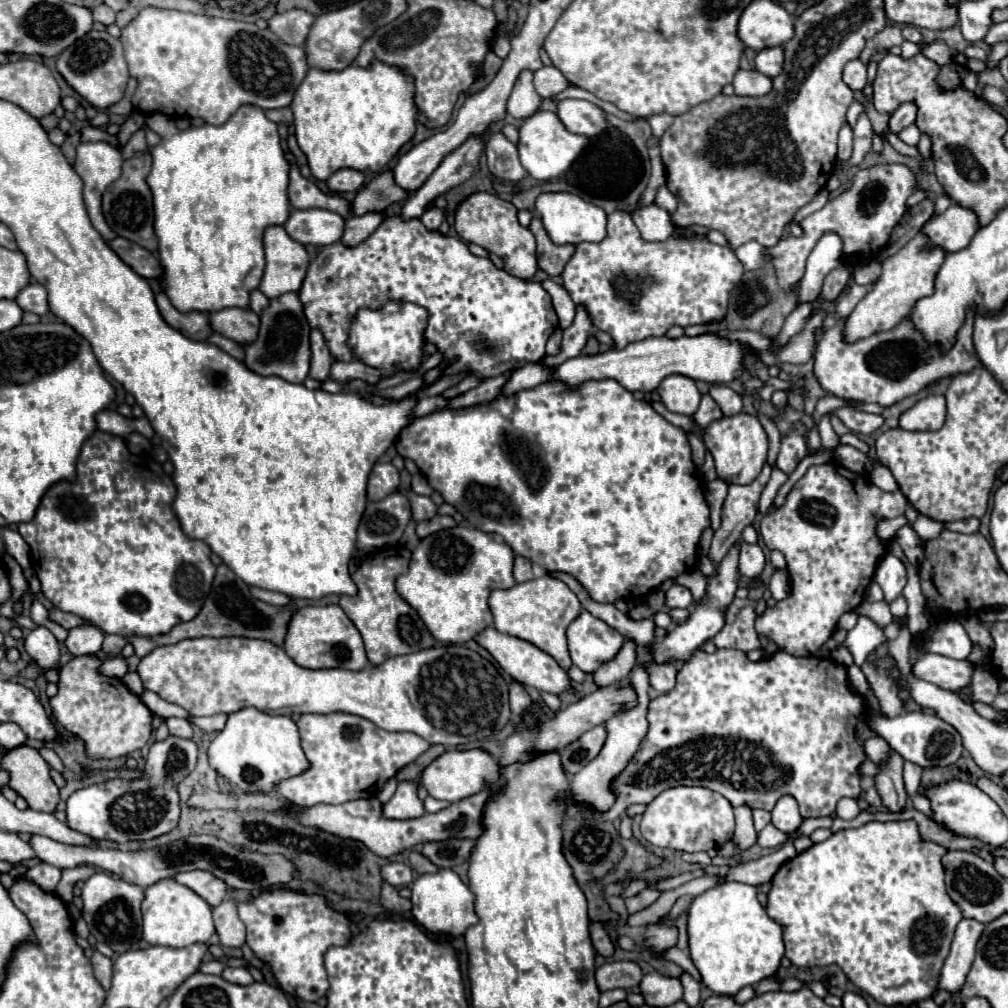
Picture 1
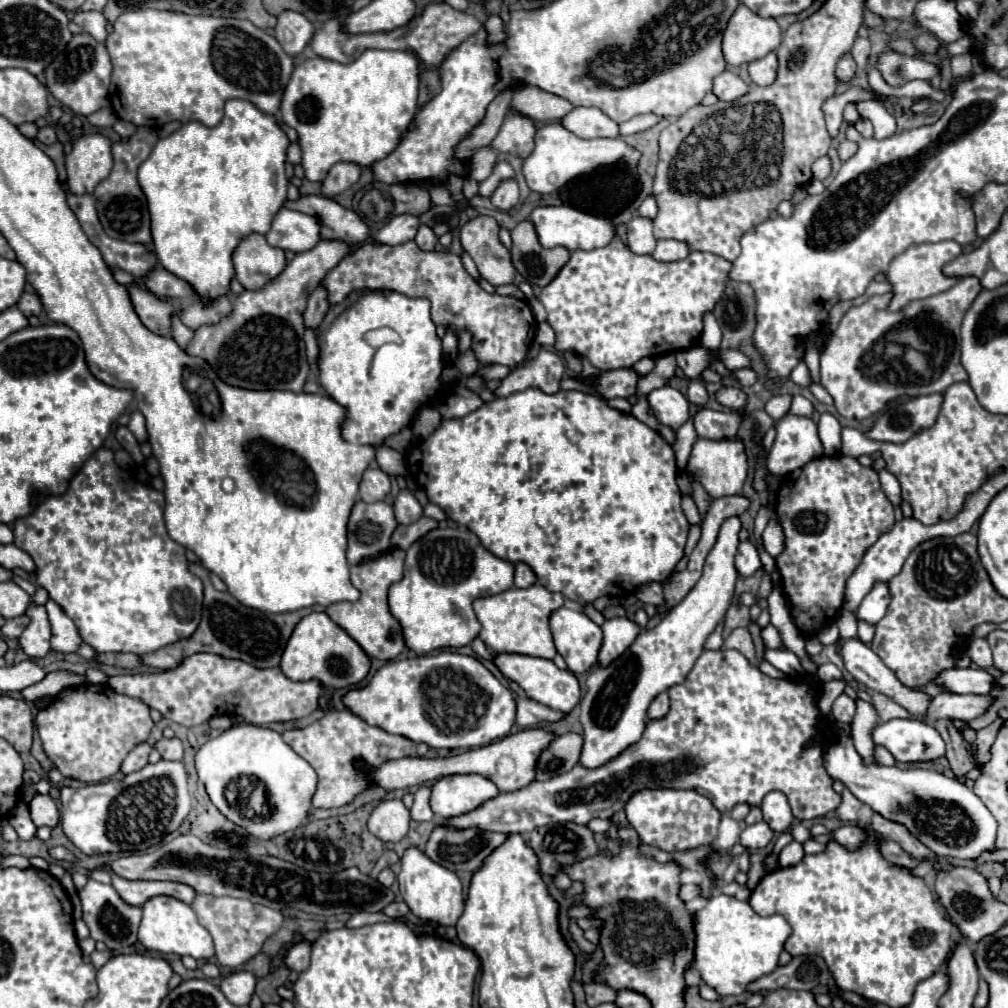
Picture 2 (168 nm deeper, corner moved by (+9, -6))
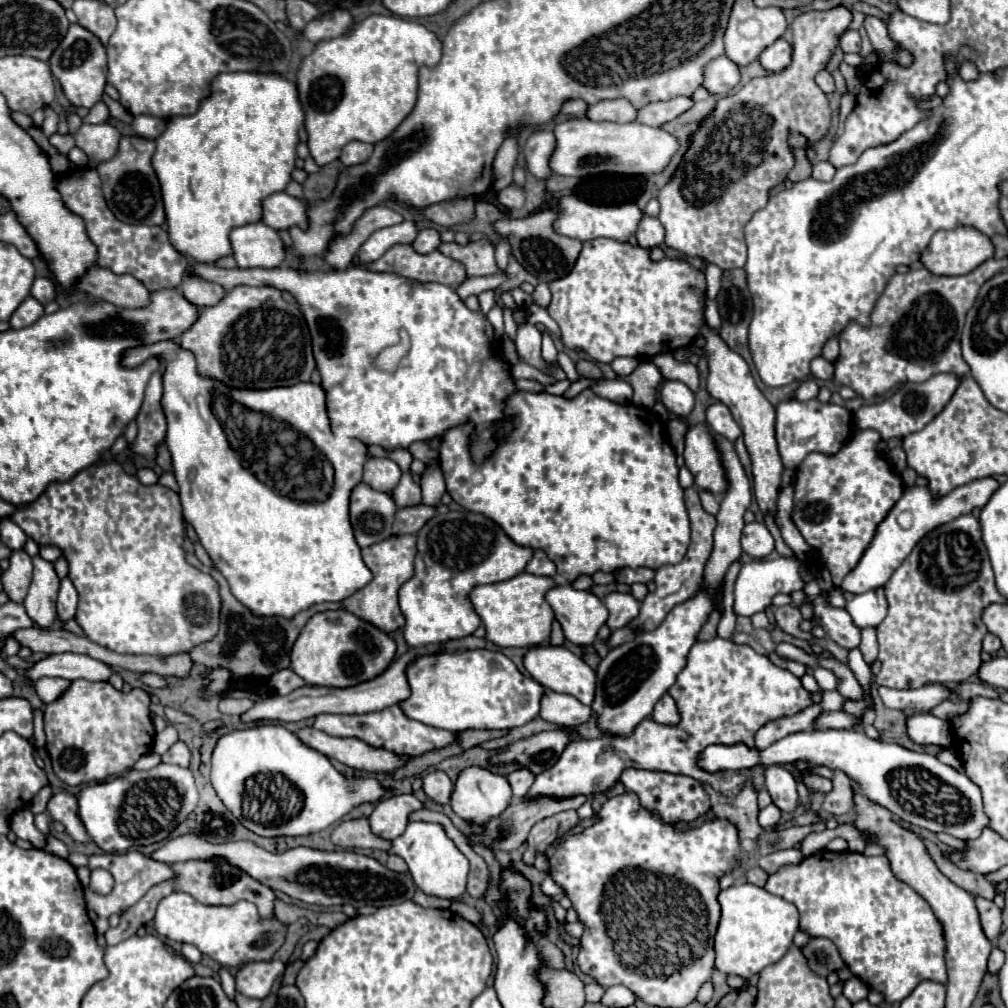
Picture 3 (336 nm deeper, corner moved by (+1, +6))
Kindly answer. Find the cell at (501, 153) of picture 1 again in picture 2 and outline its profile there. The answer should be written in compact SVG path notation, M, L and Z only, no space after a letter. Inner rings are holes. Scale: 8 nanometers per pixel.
M514 178L502 180L500 186L496 188L496 192L492 194L492 204L500 210L510 210L518 204L518 184Z

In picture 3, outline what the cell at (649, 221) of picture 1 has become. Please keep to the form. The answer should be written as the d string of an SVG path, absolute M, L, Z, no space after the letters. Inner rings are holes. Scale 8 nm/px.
M644 216L640 226L638 226L636 238L638 238L638 246L642 246L646 250L650 250L654 246L662 246L662 242L664 242L664 226L660 224L658 218Z

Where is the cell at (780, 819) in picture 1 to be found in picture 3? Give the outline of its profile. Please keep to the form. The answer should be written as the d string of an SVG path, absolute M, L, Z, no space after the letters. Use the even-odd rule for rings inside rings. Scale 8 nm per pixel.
M768 766L766 768L766 790L772 796L772 802L782 812L792 812L798 804L798 792L796 792L796 780L790 770L784 766Z

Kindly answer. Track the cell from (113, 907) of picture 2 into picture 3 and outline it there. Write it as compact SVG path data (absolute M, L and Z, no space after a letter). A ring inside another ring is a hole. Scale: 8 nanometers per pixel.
M100 868L92 870L92 878L90 878L90 884L88 884L88 888L92 892L96 892L96 894L108 894L112 890L112 886L114 886L112 874L108 874L106 870L100 870Z

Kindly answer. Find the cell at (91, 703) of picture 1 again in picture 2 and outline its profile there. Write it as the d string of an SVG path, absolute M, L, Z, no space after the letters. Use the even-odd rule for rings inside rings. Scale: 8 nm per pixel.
M92 686L64 690L36 716L36 730L54 766L62 776L82 782L100 782L102 778L114 776L124 756L148 740L152 726L154 722L144 702L108 688L94 690Z

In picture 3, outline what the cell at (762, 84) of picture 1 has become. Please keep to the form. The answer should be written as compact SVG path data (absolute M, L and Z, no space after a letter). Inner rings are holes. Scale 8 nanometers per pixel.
M720 56L708 62L708 66L704 68L702 86L714 96L726 96L730 90L734 90L738 80L740 80L738 66L726 56Z

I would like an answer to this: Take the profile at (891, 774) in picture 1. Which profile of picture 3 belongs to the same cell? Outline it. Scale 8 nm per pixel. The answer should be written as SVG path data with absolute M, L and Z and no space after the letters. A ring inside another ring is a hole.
M924 840L924 844L928 846L928 852L932 854L936 866L940 868L940 872L950 878L954 884L958 884L960 888L964 888L968 894L972 894L974 898L980 896L980 898L986 898L986 900L994 900L994 886L990 882L984 880L982 874L976 874L976 872L968 872L968 870L962 870L958 866L954 866L952 862L948 862L944 856L942 856L942 848L930 840Z

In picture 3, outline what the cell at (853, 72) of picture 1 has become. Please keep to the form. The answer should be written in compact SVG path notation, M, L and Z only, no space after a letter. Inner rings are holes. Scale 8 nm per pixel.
M848 28L842 36L840 36L840 48L844 52L860 52L860 34L852 28Z

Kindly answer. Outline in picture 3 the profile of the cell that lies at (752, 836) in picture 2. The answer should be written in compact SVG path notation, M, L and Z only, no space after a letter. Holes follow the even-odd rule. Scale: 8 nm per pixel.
M770 804L770 806L766 806L764 810L760 810L760 824L764 826L764 828L772 828L772 826L776 826L778 824L778 820L780 820L780 808L776 806L776 804Z

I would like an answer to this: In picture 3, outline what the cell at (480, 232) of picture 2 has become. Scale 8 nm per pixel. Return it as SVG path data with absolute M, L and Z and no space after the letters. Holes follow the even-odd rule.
M478 240L478 242L470 242L466 246L460 246L456 242L452 244L442 244L438 248L444 256L458 260L464 264L466 268L466 276L488 276L488 274L496 274L498 266L494 260L494 246L486 240Z

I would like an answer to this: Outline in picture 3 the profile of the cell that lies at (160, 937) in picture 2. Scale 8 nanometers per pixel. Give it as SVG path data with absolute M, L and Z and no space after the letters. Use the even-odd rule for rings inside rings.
M174 892L166 896L156 910L154 924L160 936L174 942L190 942L202 954L210 956L224 968L240 968L248 962L272 960L286 940L286 924L276 916L262 918L252 902L236 902L232 906L206 906L190 894Z

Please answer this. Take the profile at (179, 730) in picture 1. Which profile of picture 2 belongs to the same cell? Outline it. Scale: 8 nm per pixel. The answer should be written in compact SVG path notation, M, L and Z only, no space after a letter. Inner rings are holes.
M162 738L162 740L158 740L158 744L156 744L156 748L158 748L158 752L166 758L166 760L180 760L182 758L182 752L184 752L184 748L182 748L182 742L180 742L180 738Z

